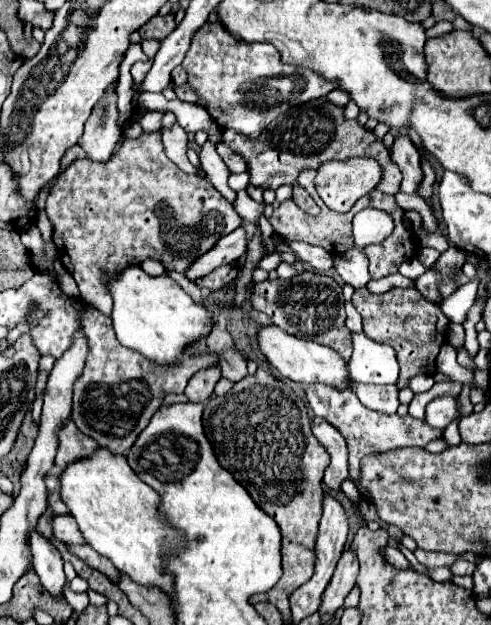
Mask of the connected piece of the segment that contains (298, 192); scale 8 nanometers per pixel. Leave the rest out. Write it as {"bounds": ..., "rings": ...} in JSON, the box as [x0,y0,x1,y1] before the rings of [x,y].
{"bounds":[223,98,401,214],"rings":[[[327,98],[309,100],[289,108],[285,114],[277,116],[277,120],[273,120],[273,124],[269,124],[255,140],[227,128],[223,142],[247,160],[251,184],[275,190],[281,184],[292,186],[293,201],[307,214],[317,214],[319,206],[302,186],[295,183],[295,178],[301,170],[317,168],[327,160],[345,160],[349,156],[373,156],[383,164],[385,170],[385,176],[377,188],[381,188],[381,192],[385,194],[397,194],[401,188],[401,170],[397,168],[397,164],[389,160],[385,144],[373,134],[373,130],[367,130],[357,120],[347,120],[343,116],[343,108],[335,106]]]}

